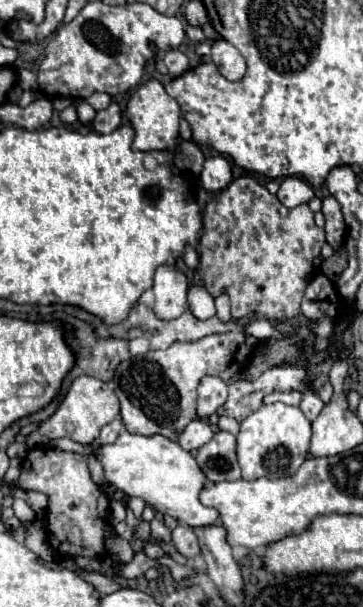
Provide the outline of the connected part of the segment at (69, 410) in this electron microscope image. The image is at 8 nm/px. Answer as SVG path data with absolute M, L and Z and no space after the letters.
M80 376L70 386L70 390L68 390L66 398L62 400L60 408L56 410L56 414L50 416L46 422L42 422L40 428L28 436L26 444L28 444L28 448L34 448L40 444L48 444L50 440L60 438L60 436L68 436L80 444L90 444L98 438L100 428L104 424L112 422L118 414L120 414L120 402L118 402L116 392L102 380L96 380L90 376Z

